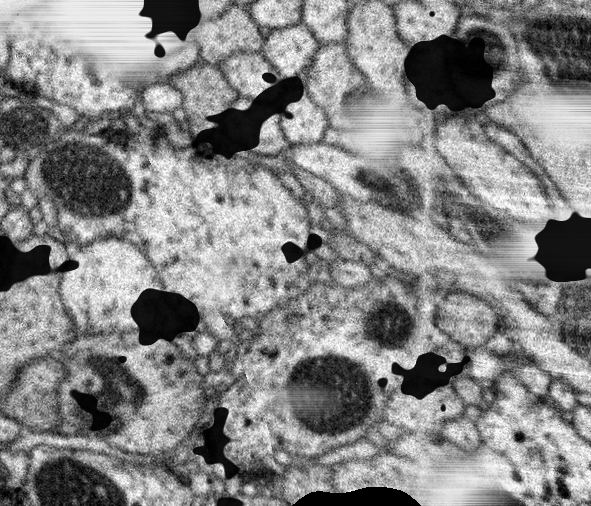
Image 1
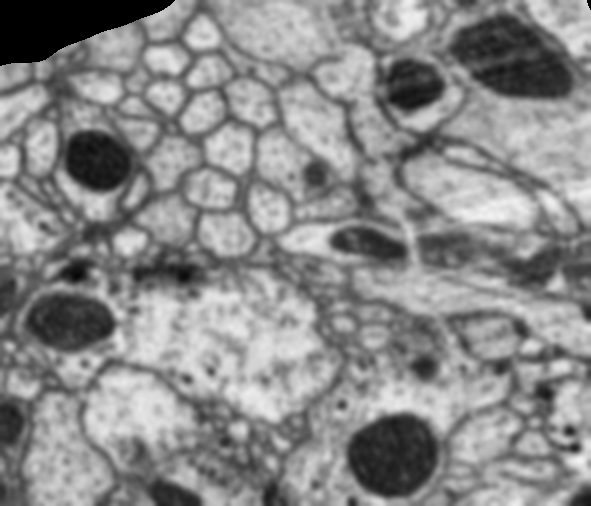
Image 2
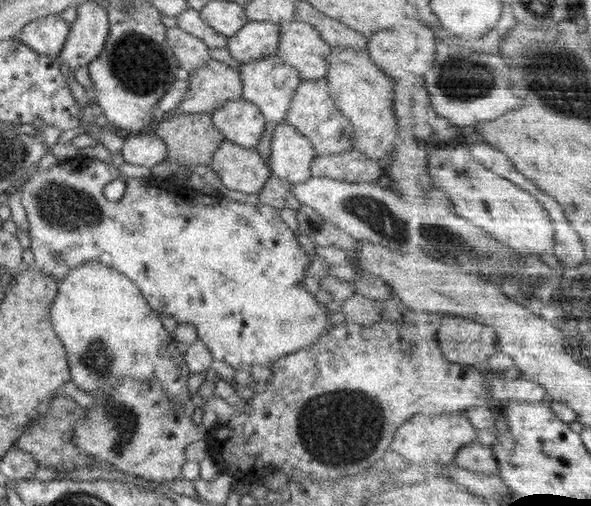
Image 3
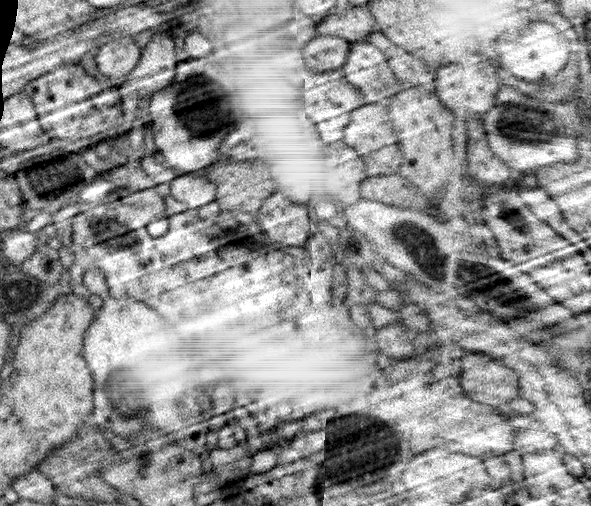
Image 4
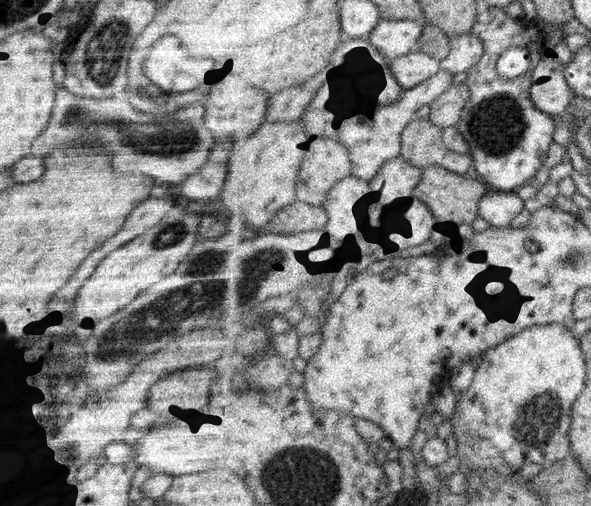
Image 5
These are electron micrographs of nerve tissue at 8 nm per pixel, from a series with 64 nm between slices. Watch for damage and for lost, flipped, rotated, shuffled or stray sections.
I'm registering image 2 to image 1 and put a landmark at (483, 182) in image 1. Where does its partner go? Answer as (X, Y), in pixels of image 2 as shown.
(456, 202)

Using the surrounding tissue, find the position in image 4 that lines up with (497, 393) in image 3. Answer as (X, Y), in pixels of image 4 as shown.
(512, 437)

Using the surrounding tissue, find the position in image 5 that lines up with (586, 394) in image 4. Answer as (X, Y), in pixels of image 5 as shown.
(81, 397)

